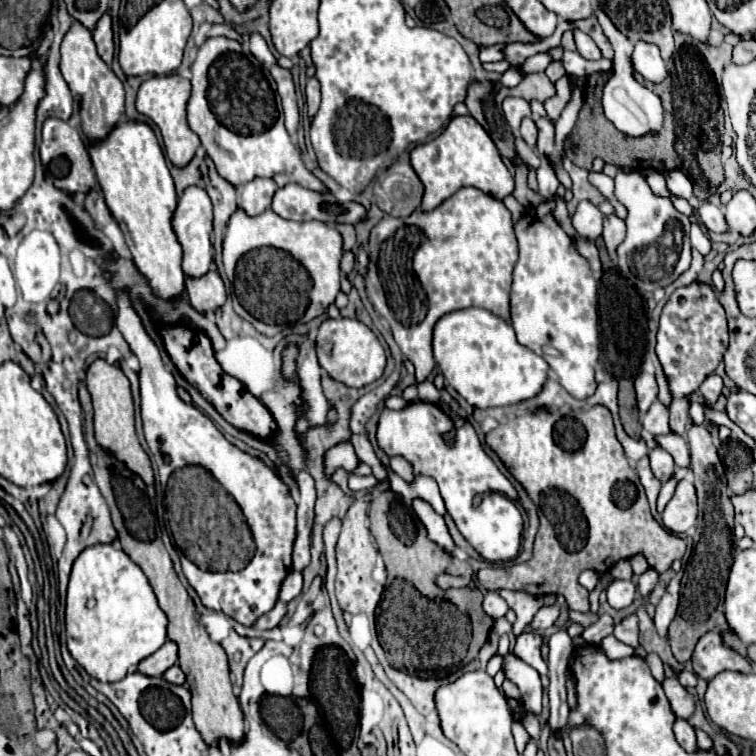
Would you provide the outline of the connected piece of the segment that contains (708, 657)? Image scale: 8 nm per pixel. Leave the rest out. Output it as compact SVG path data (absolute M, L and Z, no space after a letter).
M709 631L697 641L691 665L695 675L705 681L711 681L721 671L739 671L739 673L753 671L751 663L743 659L737 651L729 649L723 643L721 633L717 631Z

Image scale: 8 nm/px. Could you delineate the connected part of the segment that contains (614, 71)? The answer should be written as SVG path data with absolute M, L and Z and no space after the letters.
M597 11L597 19L603 27L603 33L607 35L609 43L613 45L615 49L615 57L613 57L613 67L609 71L609 79L605 83L605 89L603 89L603 109L605 109L605 117L627 137L647 137L647 135L655 135L659 133L659 129L663 127L663 107L661 107L661 99L649 91L647 87L643 87L633 75L633 61L631 61L631 55L633 55L633 43L623 37L615 25L611 23L611 19L603 13L603 11Z

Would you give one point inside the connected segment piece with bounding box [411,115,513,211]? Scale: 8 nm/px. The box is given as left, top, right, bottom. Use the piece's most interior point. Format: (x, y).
(463, 155)

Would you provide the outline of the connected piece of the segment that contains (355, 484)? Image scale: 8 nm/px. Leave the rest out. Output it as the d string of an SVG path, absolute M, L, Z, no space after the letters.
M351 475L349 477L349 489L351 491L359 491L359 489L373 489L375 485L379 485L381 481L377 481L375 477L359 477L359 475Z

